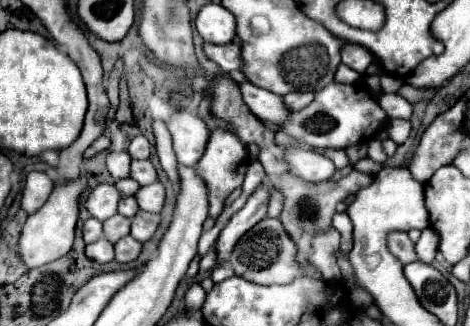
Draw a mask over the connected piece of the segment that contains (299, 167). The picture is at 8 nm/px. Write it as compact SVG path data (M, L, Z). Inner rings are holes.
M287 149L285 159L293 173L297 173L305 181L325 181L335 173L335 165L329 157L317 155L303 149Z

